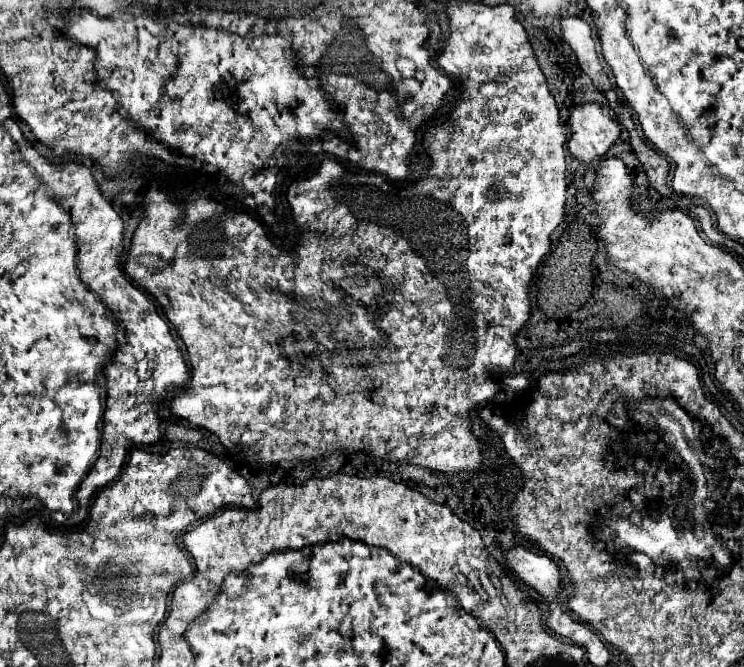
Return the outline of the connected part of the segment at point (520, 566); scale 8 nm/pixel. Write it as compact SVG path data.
M518 545L506 553L506 565L544 601L552 601L552 597L556 597L560 585L560 571L550 557L536 555L526 547Z

